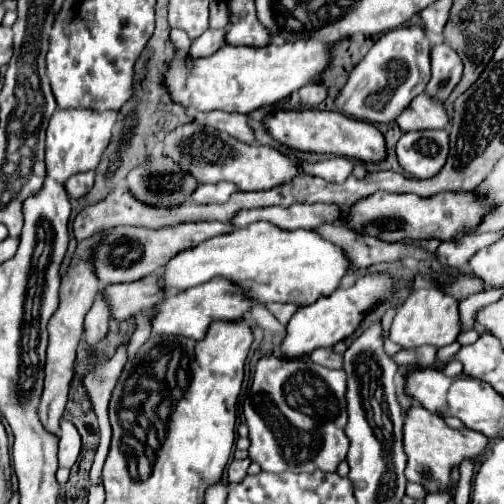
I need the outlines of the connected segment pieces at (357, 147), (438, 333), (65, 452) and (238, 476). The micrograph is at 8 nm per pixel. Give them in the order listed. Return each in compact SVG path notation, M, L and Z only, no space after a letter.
M322 110L276 112L270 118L266 118L266 128L280 144L288 144L288 148L292 150L346 156L350 160L360 160L366 164L386 160L386 142L382 132L374 124L348 118L340 112L322 112Z
M436 286L414 290L406 298L406 302L396 310L396 316L390 328L390 340L400 344L402 348L414 348L422 344L432 344L432 346L442 348L446 344L452 344L458 334L460 334L458 304L452 296L444 294Z
M62 420L60 424L60 448L58 448L58 464L62 468L72 468L78 454L80 454L80 434L76 426L68 420Z
M234 460L234 462L228 466L228 482L230 482L230 484L238 484L238 482L246 476L248 466L250 466L250 460Z

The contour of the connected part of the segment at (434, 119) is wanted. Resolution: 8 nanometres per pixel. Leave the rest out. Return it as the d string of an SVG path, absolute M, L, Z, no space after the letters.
M426 94L416 96L412 104L396 118L396 124L402 128L402 132L446 128L448 122L450 118L446 114L444 104Z

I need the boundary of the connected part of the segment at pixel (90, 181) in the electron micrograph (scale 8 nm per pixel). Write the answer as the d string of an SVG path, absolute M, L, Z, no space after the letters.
M82 172L82 174L74 174L68 182L66 182L66 190L72 198L82 198L86 196L94 186L94 172Z

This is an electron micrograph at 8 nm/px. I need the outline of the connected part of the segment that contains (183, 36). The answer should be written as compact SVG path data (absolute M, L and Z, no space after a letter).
M174 28L172 32L170 32L170 38L172 38L172 42L174 42L174 46L176 46L176 50L182 50L182 52L188 52L188 48L190 48L190 38L188 38L188 34L186 32L182 32L182 30L178 30L178 28Z

